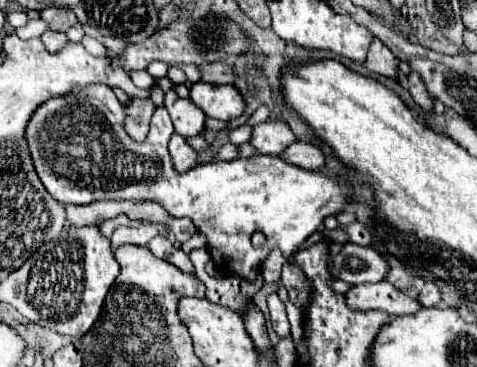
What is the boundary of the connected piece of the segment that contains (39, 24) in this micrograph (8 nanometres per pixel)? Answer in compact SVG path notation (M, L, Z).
M36 18L36 20L30 20L24 28L18 28L18 30L16 30L16 34L18 34L18 36L22 36L22 40L28 40L28 38L40 36L46 28L48 28L48 24L46 24L42 18Z

